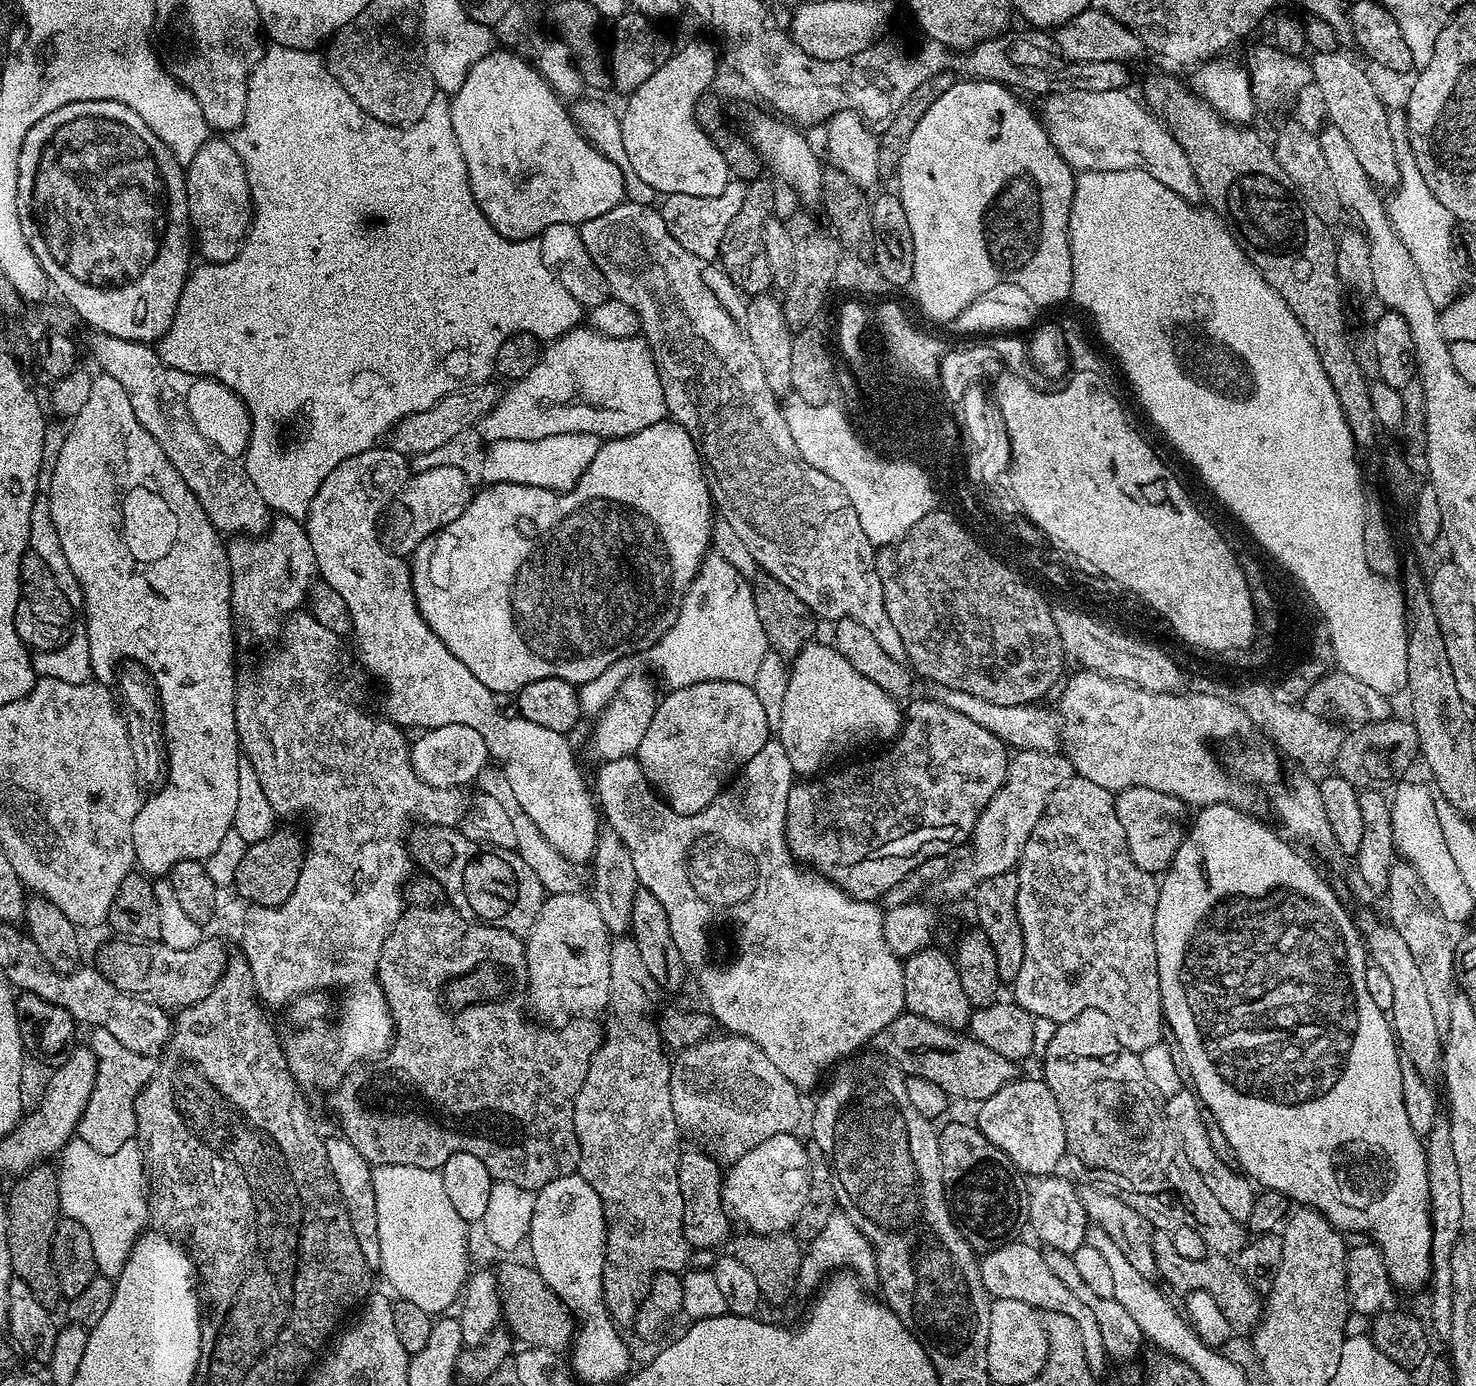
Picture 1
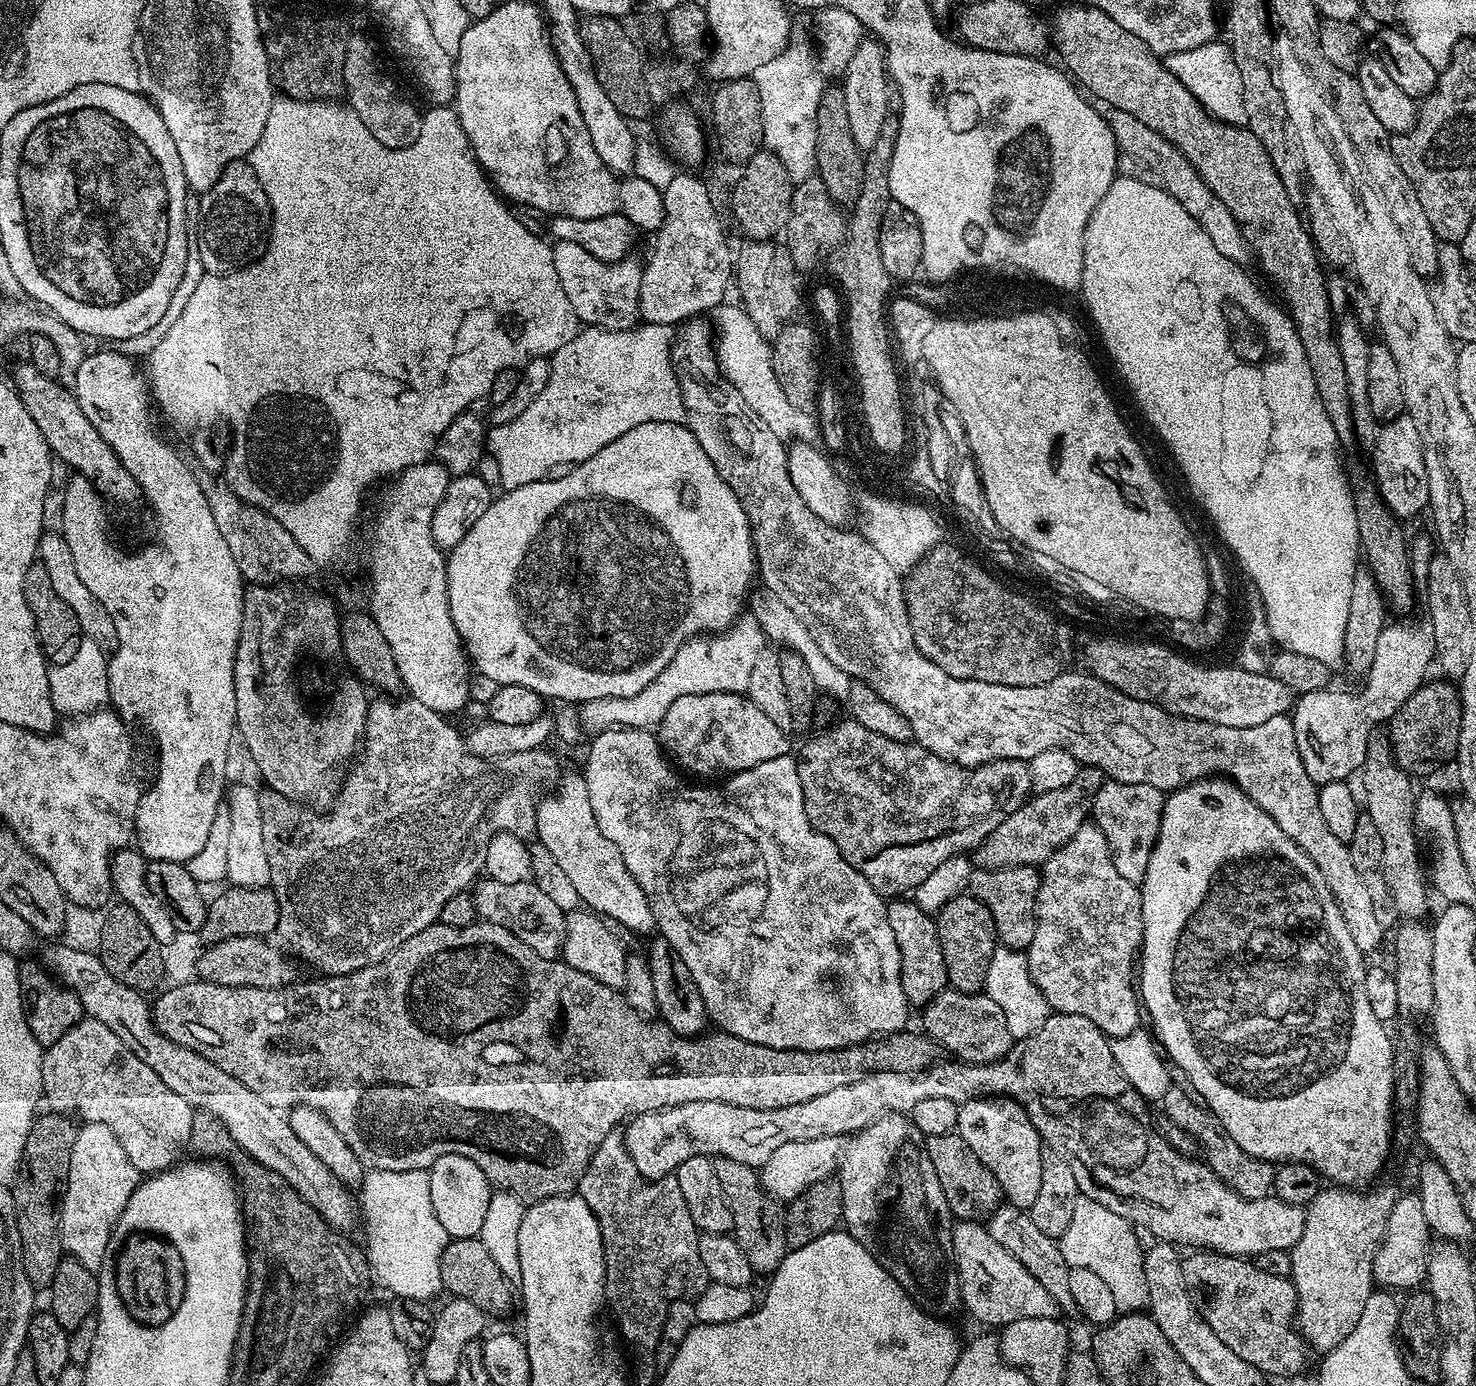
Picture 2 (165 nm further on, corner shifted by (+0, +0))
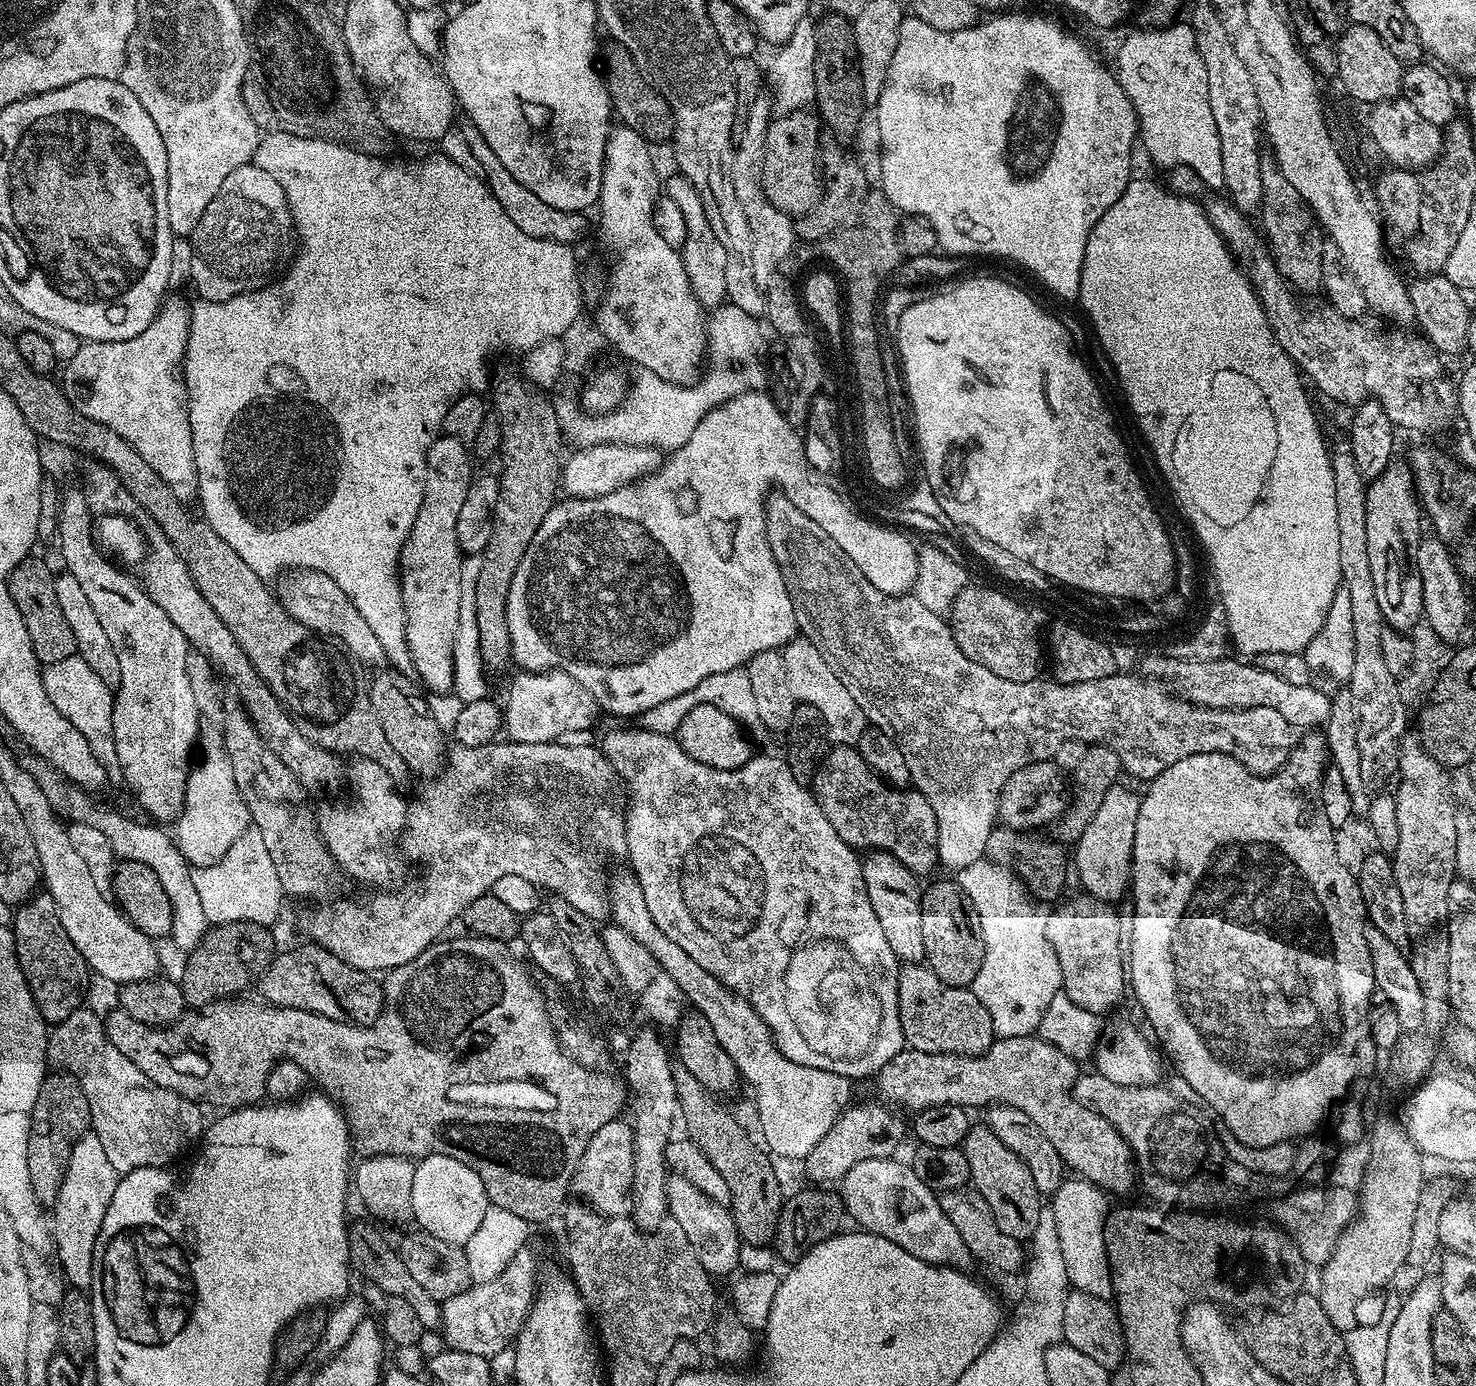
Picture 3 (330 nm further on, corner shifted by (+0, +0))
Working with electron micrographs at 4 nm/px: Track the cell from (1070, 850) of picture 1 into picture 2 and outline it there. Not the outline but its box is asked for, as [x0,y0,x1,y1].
[1026,822,1144,1038]

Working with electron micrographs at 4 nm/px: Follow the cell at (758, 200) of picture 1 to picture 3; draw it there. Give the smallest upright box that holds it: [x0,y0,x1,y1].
[762,110,822,217]

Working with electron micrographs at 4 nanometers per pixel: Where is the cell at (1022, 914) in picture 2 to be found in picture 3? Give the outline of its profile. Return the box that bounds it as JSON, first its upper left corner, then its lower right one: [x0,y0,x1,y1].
[984,826,1070,902]

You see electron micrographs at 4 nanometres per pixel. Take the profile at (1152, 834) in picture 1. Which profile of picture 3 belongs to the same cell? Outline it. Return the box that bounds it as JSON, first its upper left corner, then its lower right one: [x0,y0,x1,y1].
[1074,786,1140,902]

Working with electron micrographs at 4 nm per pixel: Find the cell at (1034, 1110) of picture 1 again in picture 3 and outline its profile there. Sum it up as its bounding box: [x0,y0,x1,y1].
[962,1126,1042,1242]

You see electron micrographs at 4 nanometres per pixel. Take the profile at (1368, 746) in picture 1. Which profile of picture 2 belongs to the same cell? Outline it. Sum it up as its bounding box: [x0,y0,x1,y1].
[1386,679,1460,778]

